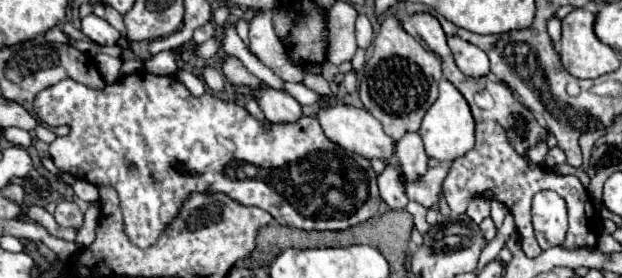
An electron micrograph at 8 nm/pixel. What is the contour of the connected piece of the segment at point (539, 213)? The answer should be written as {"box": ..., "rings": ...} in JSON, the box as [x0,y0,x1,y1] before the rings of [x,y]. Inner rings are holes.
{"box":[532,190,568,250],"rings":[[[542,190],[532,200],[532,224],[542,250],[564,244],[568,232],[568,208],[562,196]]]}

